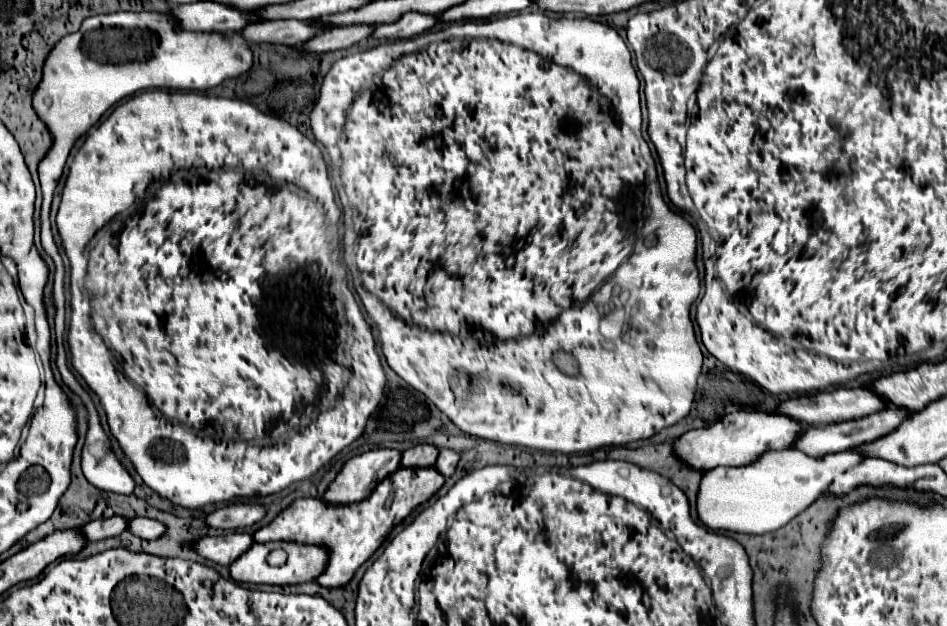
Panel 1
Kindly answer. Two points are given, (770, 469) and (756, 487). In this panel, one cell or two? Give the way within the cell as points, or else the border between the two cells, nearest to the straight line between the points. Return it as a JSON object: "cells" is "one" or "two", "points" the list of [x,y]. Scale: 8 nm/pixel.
{"cells":"one","points":[[765,478]]}

